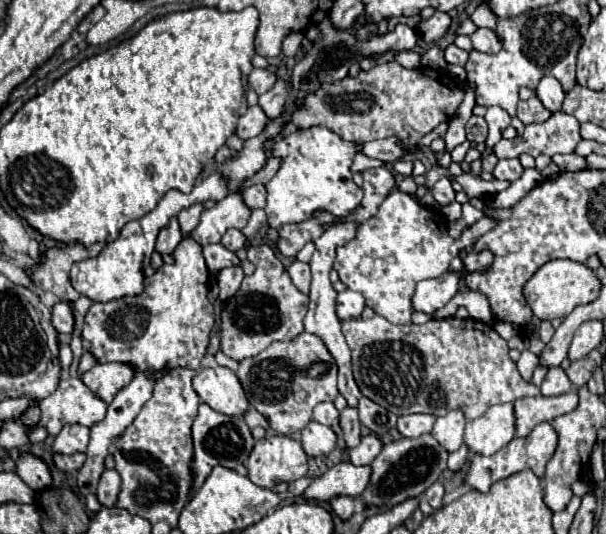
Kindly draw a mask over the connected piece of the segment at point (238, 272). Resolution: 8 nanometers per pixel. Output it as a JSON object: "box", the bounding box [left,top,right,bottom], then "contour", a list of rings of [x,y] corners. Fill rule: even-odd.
{"box":[217,267,243,307],"contour":[[[241,267],[221,269],[217,283],[219,283],[219,301],[221,301],[223,307],[225,307],[225,299],[229,299],[229,295],[235,295],[239,291],[241,279],[243,279],[243,269]]]}

